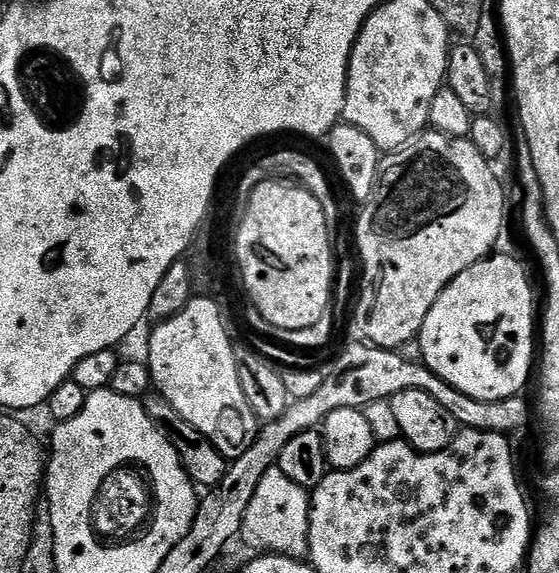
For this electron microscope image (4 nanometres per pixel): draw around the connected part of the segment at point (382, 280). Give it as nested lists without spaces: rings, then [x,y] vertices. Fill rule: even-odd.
[[[424,131],[418,137],[414,137],[408,145],[388,152],[386,156],[380,160],[379,170],[377,171],[377,179],[375,186],[371,192],[368,201],[362,202],[359,213],[359,222],[355,225],[355,241],[359,244],[359,257],[363,260],[363,286],[359,289],[359,302],[355,305],[355,321],[359,324],[362,340],[381,347],[382,349],[402,350],[402,345],[407,345],[418,338],[421,327],[425,323],[425,315],[429,315],[429,307],[433,307],[433,303],[437,299],[437,295],[441,295],[441,291],[453,280],[457,279],[457,275],[461,275],[461,271],[465,271],[469,267],[473,267],[473,263],[484,261],[486,257],[492,256],[495,244],[499,241],[499,236],[503,233],[503,185],[495,178],[495,173],[491,170],[492,162],[485,155],[481,155],[477,151],[477,147],[473,147],[473,143],[466,137],[450,137],[444,133],[434,131]]]

